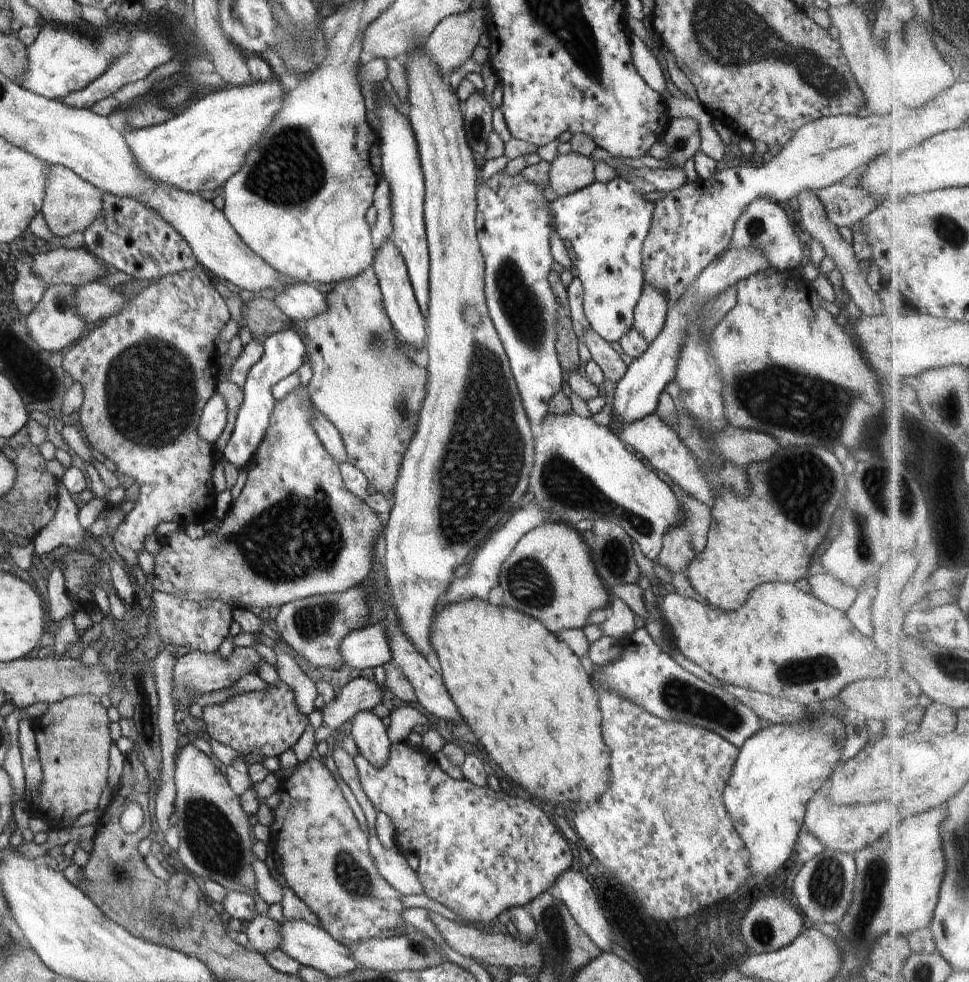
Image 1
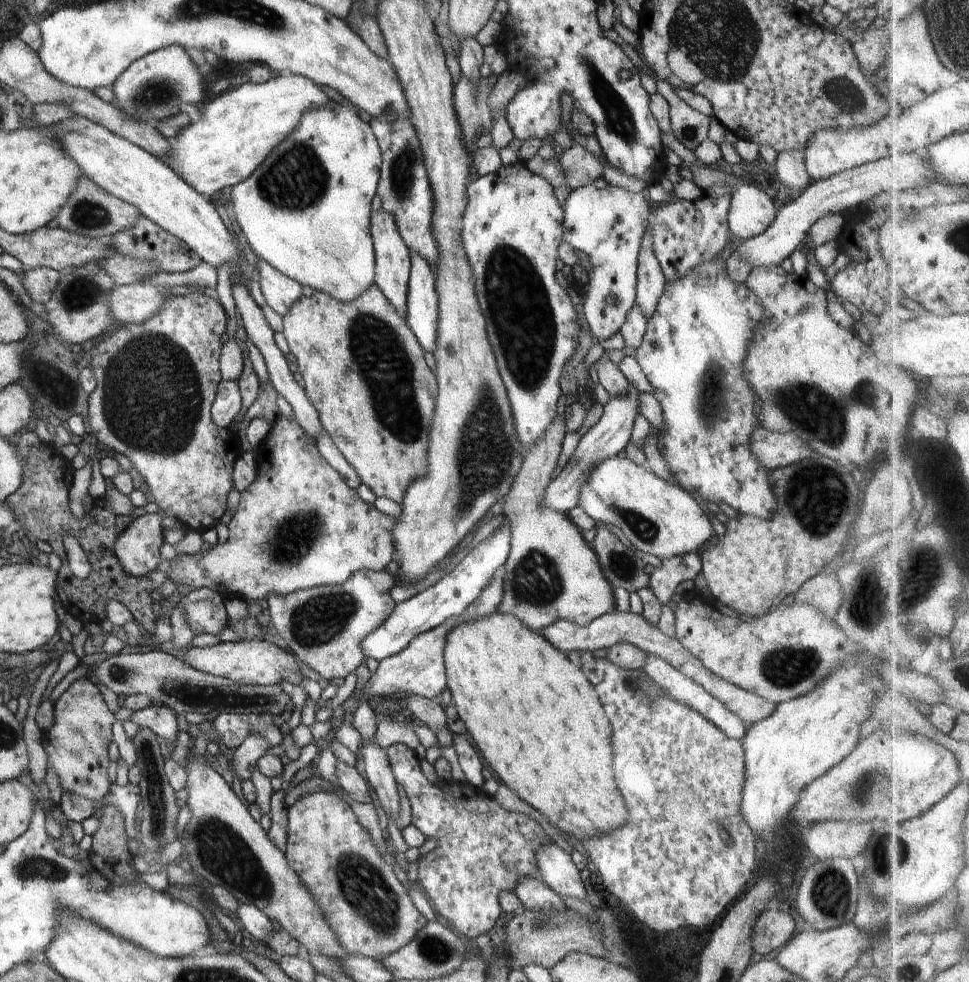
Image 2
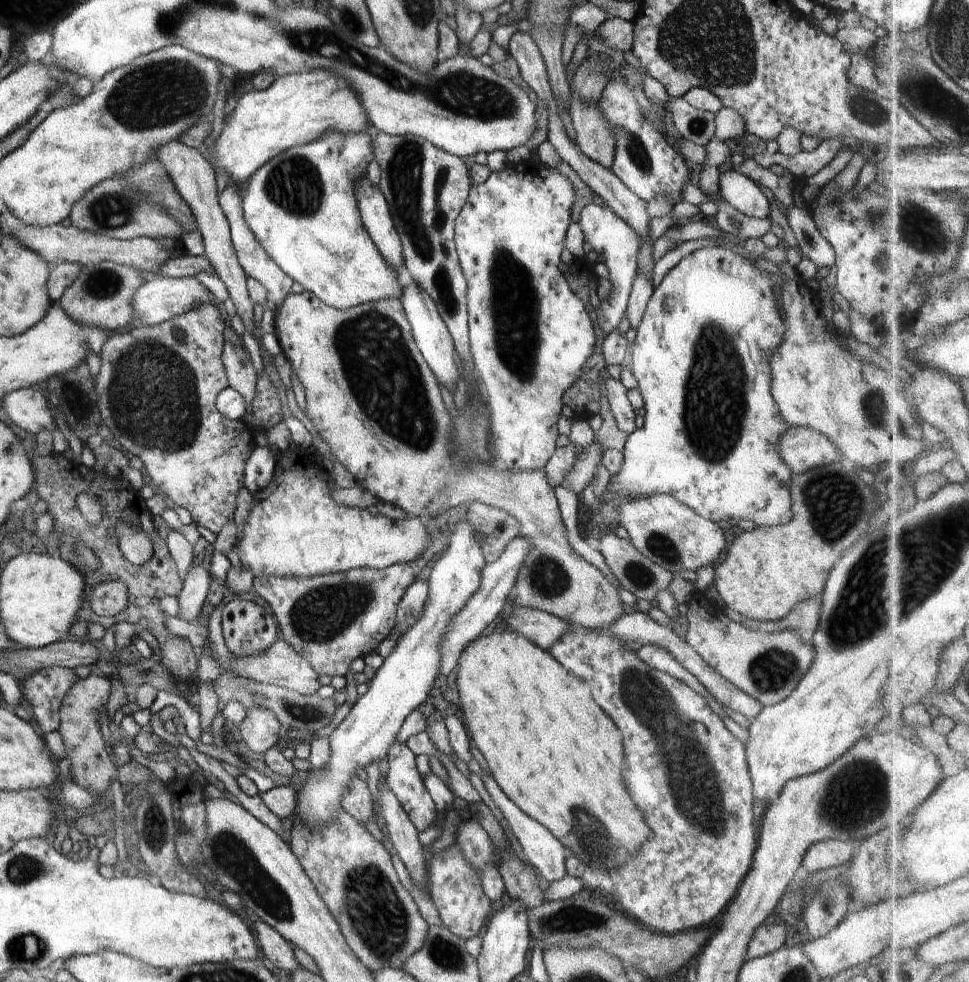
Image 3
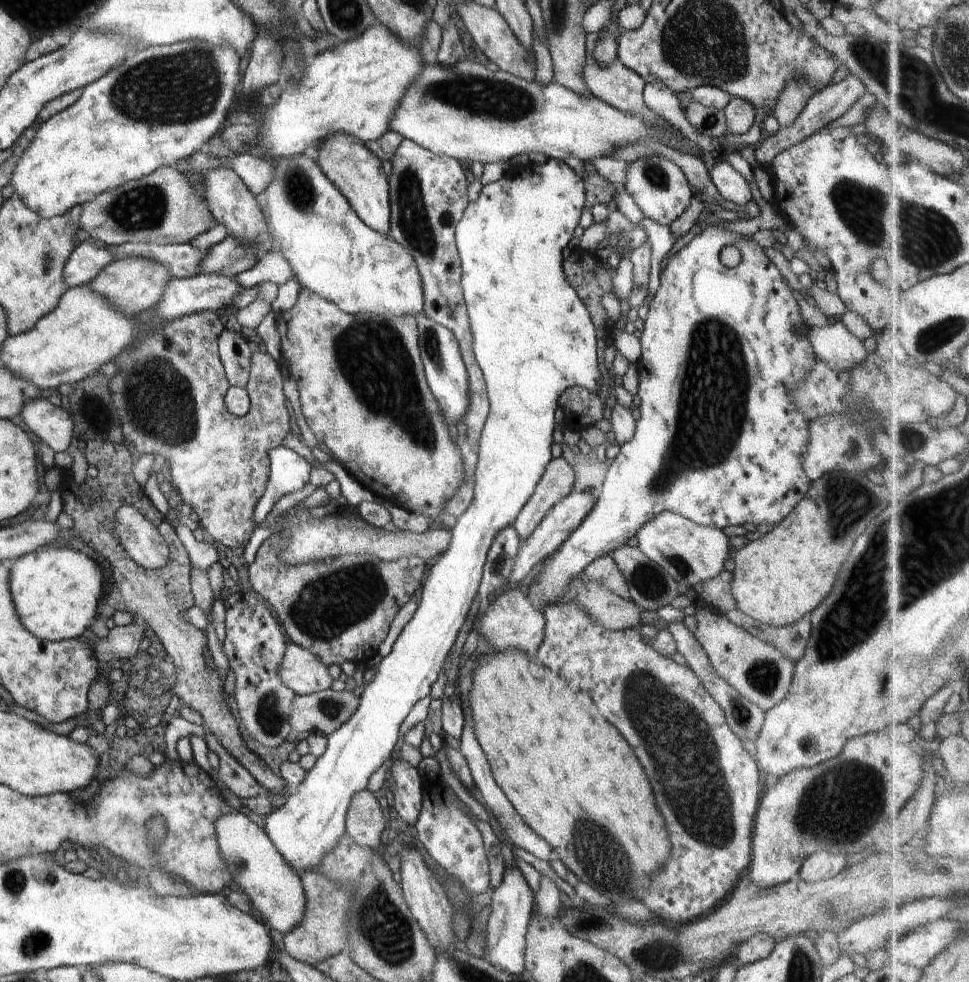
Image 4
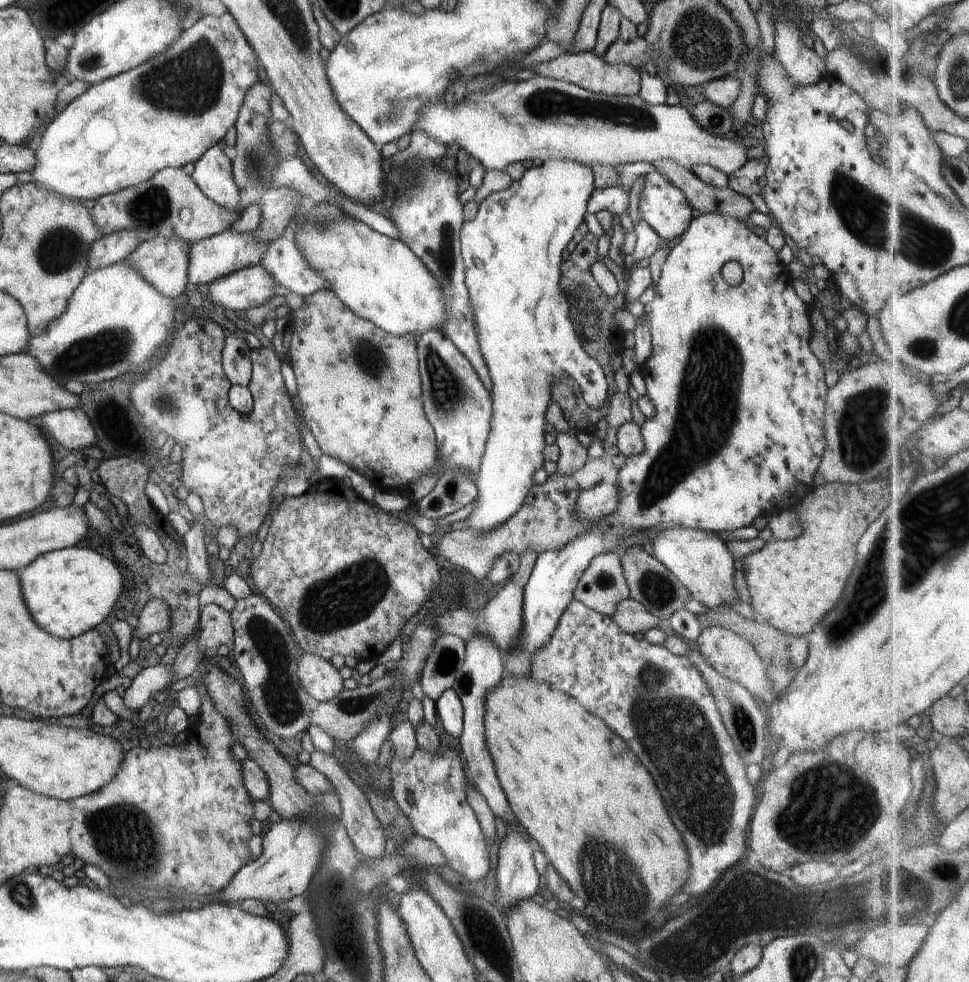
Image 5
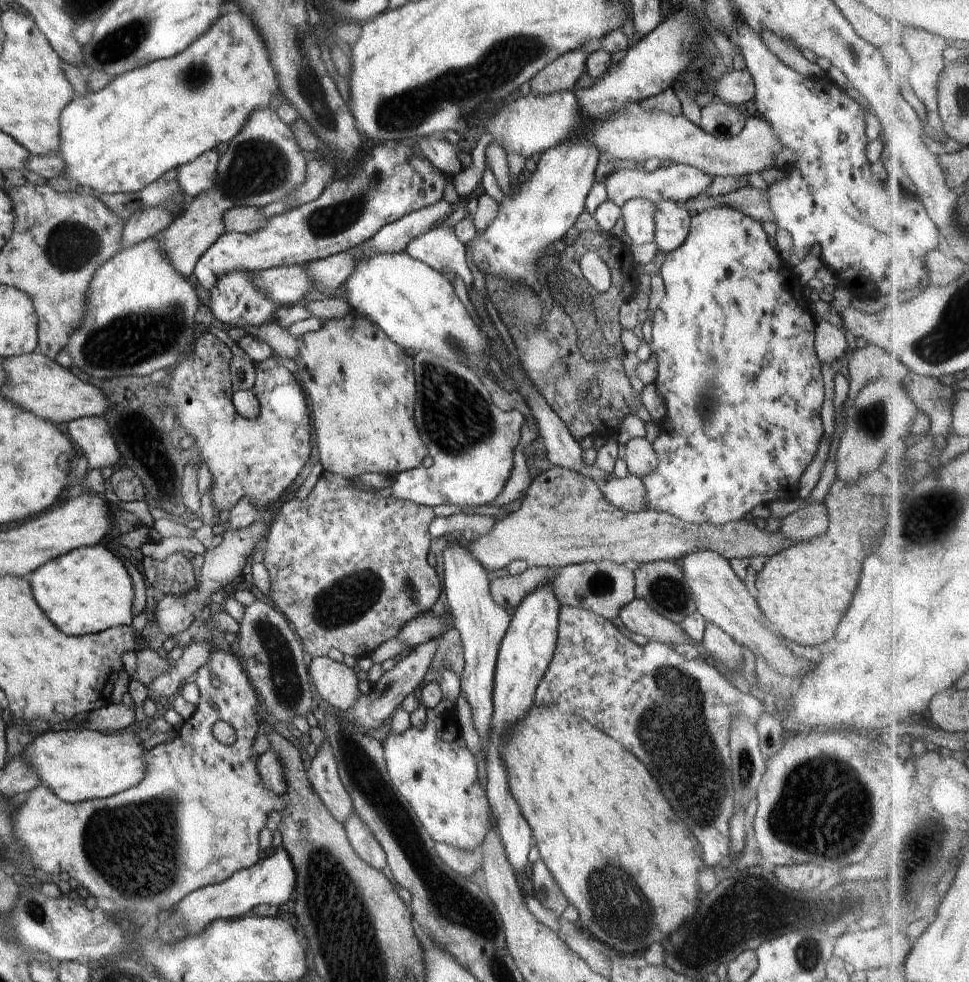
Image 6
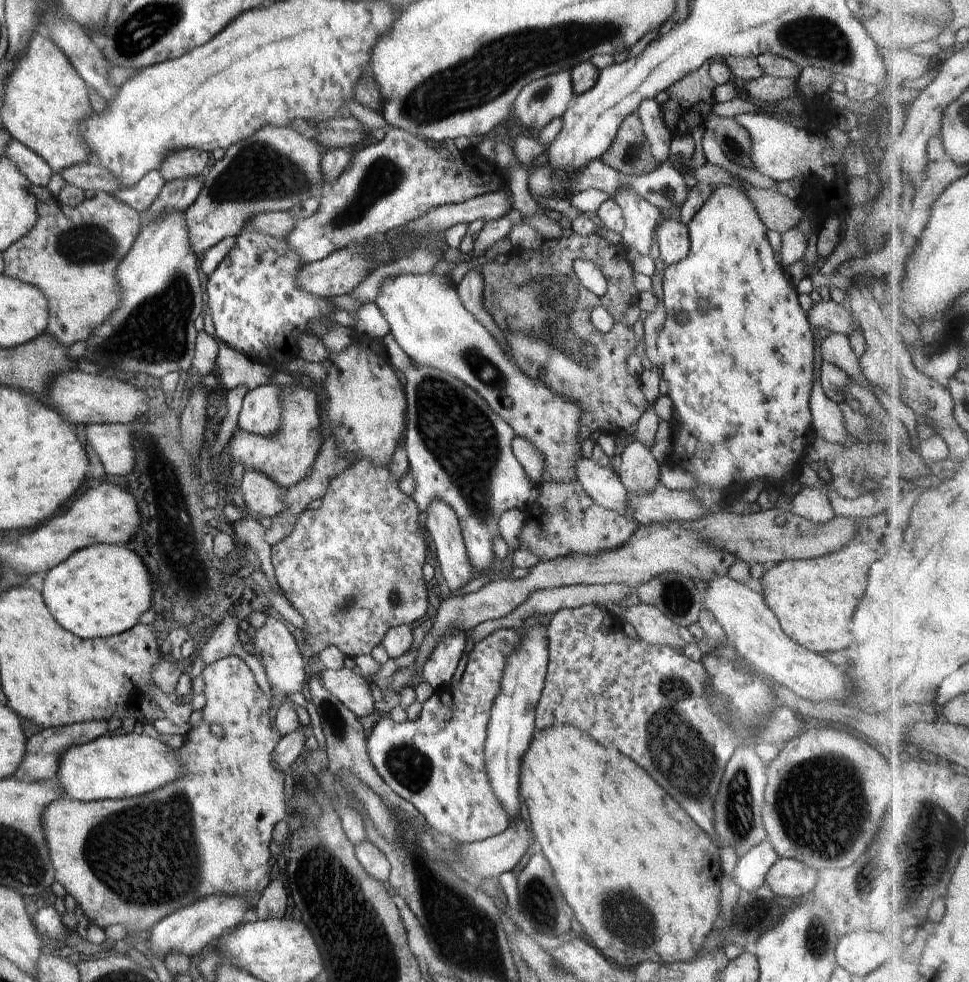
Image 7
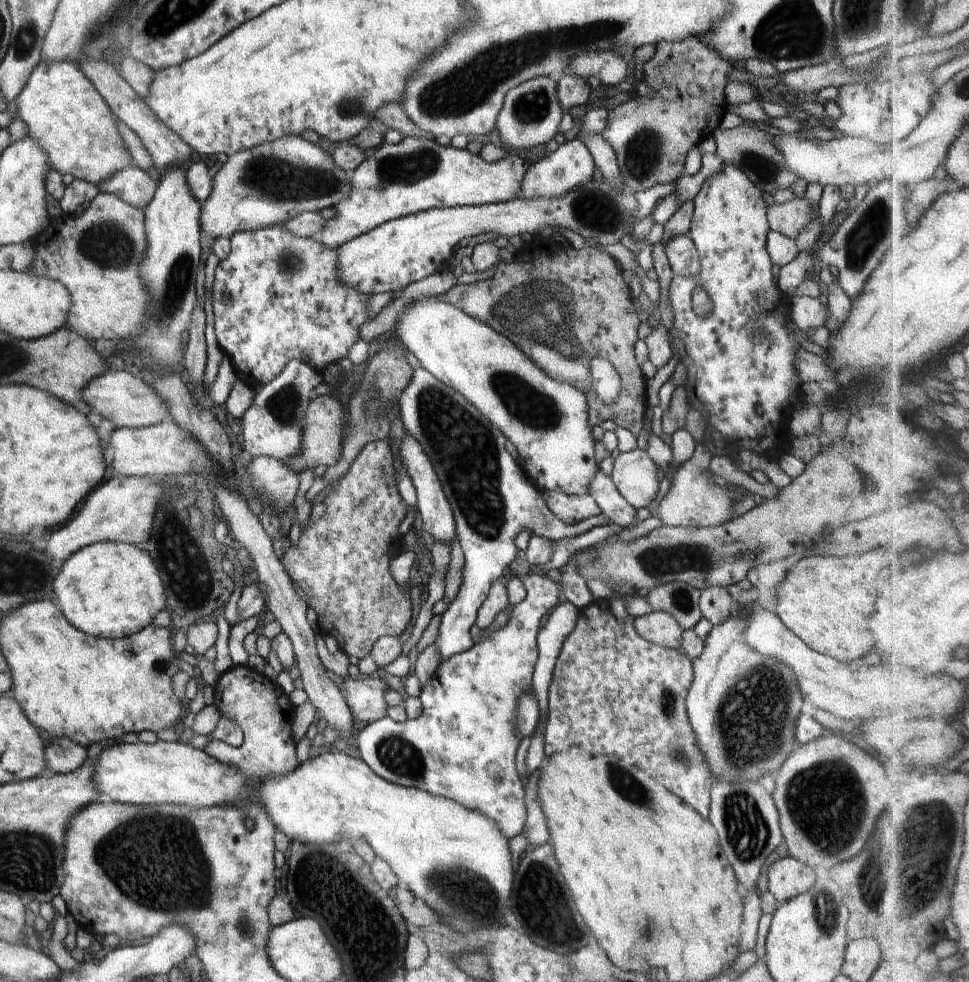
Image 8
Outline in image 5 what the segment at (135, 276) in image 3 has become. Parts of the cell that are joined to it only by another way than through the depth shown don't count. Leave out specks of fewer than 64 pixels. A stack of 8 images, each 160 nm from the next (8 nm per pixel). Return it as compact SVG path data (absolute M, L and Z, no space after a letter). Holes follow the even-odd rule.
M156 237L142 241L139 247L127 258L128 261L160 294L174 300L190 291L188 280L189 250L192 243L178 237L166 239Z

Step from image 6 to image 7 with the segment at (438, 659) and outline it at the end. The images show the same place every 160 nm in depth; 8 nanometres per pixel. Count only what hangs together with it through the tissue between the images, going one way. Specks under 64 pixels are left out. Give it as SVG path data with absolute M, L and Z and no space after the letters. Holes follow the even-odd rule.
M570 585L567 587L556 587L553 589L536 589L518 608L514 609L508 616L504 618L494 618L494 620L485 620L474 627L473 639L482 641L488 635L498 629L516 629L522 624L526 618L530 618L533 614L554 614L560 609L575 609L584 605L606 604L606 602L619 602L633 590L626 585Z

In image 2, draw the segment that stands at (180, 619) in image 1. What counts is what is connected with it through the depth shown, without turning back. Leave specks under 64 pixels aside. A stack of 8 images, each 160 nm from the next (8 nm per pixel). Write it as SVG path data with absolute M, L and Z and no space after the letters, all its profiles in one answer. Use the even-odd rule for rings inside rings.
M206 587L194 589L184 598L176 599L176 603L187 614L188 624L194 635L204 634L204 632L217 635L220 630L225 628L225 620L228 615L224 608L224 598L215 590Z

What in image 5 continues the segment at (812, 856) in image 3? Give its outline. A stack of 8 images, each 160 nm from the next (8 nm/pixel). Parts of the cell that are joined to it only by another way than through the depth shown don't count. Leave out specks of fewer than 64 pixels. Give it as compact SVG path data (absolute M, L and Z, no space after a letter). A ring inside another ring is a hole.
M822 860L806 861L798 863L788 870L788 876L799 885L811 887L823 885L838 878L839 868Z

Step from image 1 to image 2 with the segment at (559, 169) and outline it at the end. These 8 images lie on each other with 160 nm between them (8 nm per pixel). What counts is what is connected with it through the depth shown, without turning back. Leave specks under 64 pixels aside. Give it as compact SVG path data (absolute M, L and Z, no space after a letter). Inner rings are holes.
M579 144L564 150L557 156L562 165L568 186L574 189L592 185L603 177L603 162Z

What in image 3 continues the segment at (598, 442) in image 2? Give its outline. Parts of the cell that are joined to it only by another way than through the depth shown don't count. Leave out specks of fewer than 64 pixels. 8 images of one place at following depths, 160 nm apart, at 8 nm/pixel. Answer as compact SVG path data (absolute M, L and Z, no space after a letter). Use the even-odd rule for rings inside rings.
M592 442L592 448L584 448L581 457L573 464L562 486L568 487L577 495L583 492L584 488L596 476L597 466L601 462L603 450L597 443Z

